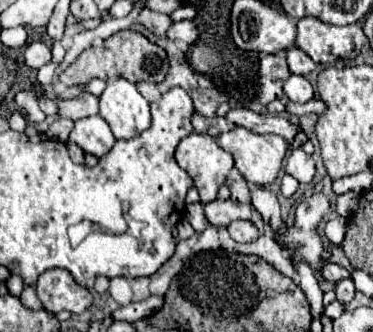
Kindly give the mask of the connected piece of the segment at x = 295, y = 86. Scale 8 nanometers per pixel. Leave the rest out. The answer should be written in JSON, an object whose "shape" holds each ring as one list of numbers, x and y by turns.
{"shape":[[291,75,285,85,283,85,285,95,289,97,289,101,293,103,307,103,313,99,315,91,311,87,311,83,303,77,303,75]]}

